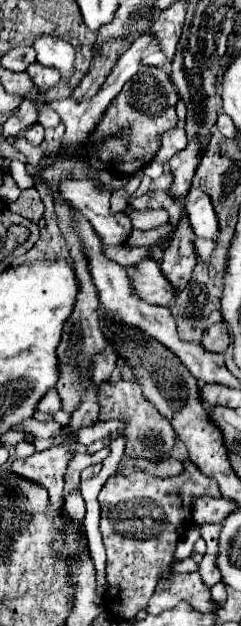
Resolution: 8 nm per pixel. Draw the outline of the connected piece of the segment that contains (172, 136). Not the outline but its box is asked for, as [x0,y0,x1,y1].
[155,128,187,162]

